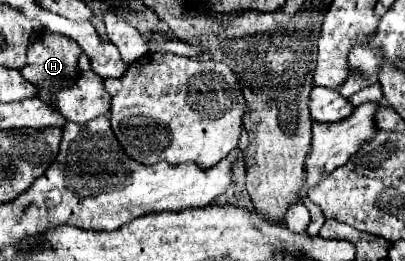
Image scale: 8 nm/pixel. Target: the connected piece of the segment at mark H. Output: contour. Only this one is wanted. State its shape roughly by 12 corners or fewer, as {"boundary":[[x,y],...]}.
{"boundary":[[44,31],[20,71],[40,99],[78,77],[80,47]]}

